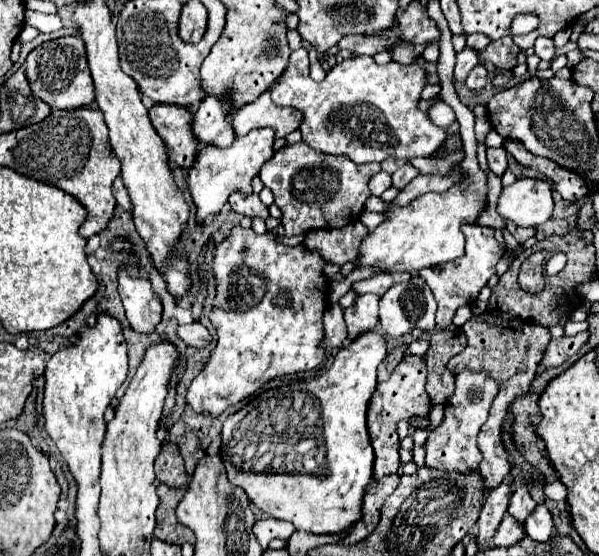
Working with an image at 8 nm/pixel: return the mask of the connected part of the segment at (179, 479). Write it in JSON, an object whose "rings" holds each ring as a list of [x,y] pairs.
{"rings":[[[165,443],[161,447],[161,453],[155,459],[155,475],[161,483],[169,487],[179,487],[187,483],[183,457],[173,443]]]}

